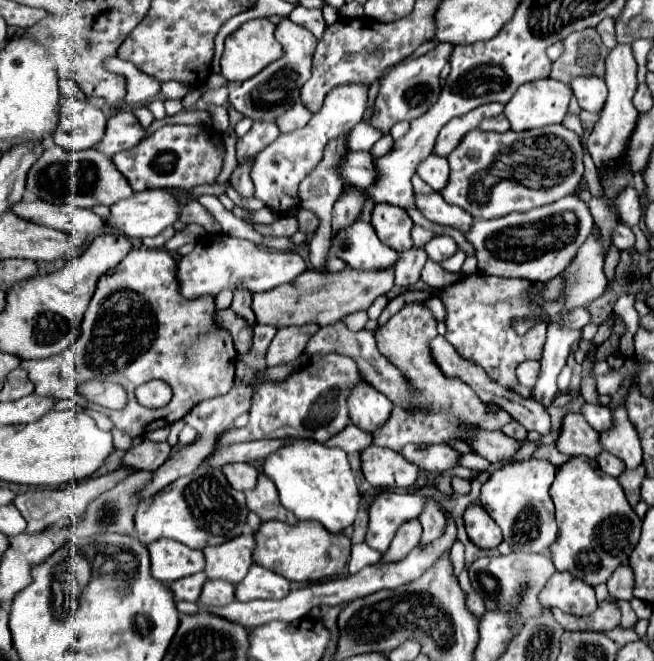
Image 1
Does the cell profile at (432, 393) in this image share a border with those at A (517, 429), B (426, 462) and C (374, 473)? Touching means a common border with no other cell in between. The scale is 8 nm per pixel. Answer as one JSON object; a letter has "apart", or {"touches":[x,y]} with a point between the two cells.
{"A":{"touches":[506,424]},"B":{"touches":[421,444]},"C":{"touches":[386,447]}}

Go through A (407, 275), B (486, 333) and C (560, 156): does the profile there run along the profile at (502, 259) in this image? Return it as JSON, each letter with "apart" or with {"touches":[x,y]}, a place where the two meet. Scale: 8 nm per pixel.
{"A":"apart","B":{"touches":[505,277]},"C":{"touches":[525,211]}}

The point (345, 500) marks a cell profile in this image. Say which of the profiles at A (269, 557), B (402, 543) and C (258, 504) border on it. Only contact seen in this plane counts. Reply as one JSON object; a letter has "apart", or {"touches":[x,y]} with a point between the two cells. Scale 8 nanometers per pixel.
{"A":{"touches":[322,526]},"B":"apart","C":{"touches":[279,495]}}

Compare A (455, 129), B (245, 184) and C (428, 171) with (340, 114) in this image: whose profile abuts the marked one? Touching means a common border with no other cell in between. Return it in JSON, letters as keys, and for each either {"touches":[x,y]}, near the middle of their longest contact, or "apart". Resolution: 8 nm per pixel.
{"A":"apart","B":{"touches":[251,179]},"C":"apart"}

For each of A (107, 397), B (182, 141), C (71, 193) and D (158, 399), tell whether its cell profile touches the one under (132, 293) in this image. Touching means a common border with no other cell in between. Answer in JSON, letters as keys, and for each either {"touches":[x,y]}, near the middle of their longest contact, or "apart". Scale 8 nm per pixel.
{"A":{"touches":[113,383]},"B":"apart","C":"apart","D":{"touches":[148,381]}}

